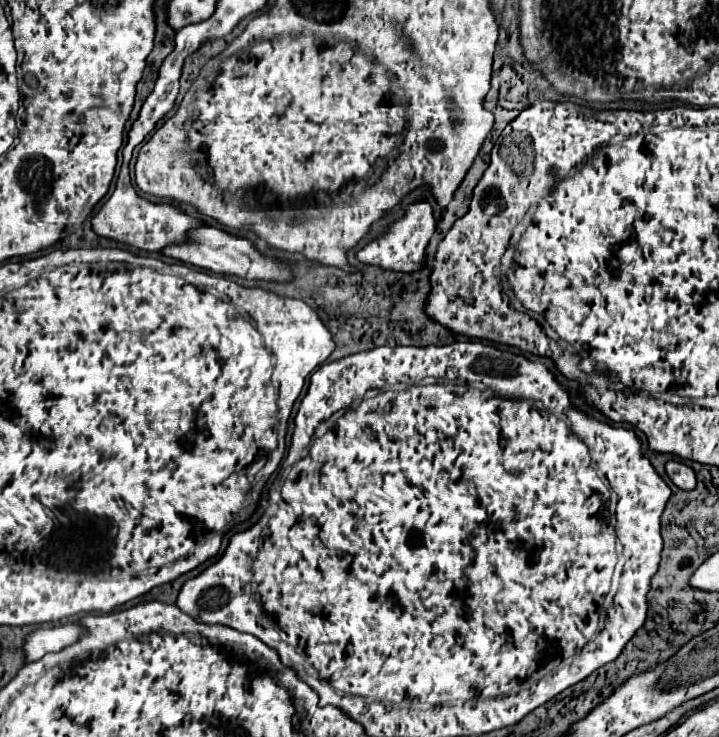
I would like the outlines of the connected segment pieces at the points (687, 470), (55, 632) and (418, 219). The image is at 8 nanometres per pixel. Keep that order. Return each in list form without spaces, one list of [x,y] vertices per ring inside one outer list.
[[[670,460],[666,464],[666,476],[672,480],[674,486],[678,486],[680,490],[692,490],[696,486],[696,474],[692,472],[690,466]]]
[[[62,624],[58,628],[38,628],[24,640],[24,662],[36,662],[48,652],[58,652],[78,640],[84,630],[78,624]]]
[[[418,202],[406,208],[406,216],[390,226],[390,232],[378,240],[372,240],[366,248],[358,252],[358,260],[362,264],[376,264],[390,270],[402,270],[402,272],[414,272],[422,266],[424,260],[424,248],[430,242],[432,234],[436,230],[436,220],[432,216],[432,208],[426,202]]]

